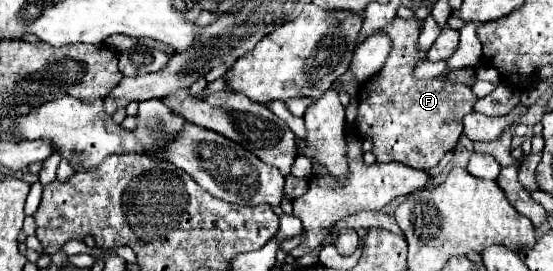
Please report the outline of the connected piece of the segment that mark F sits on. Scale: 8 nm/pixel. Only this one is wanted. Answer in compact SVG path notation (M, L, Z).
M397 17L381 29L391 37L393 49L379 77L373 79L373 83L363 83L359 89L359 115L355 129L359 137L373 139L373 153L379 163L395 161L415 169L431 169L457 145L463 131L463 115L473 111L477 97L467 85L457 85L439 77L431 81L419 81L413 77L413 67L425 59L425 53L419 55L417 51L419 27L421 23L417 19L405 21Z

